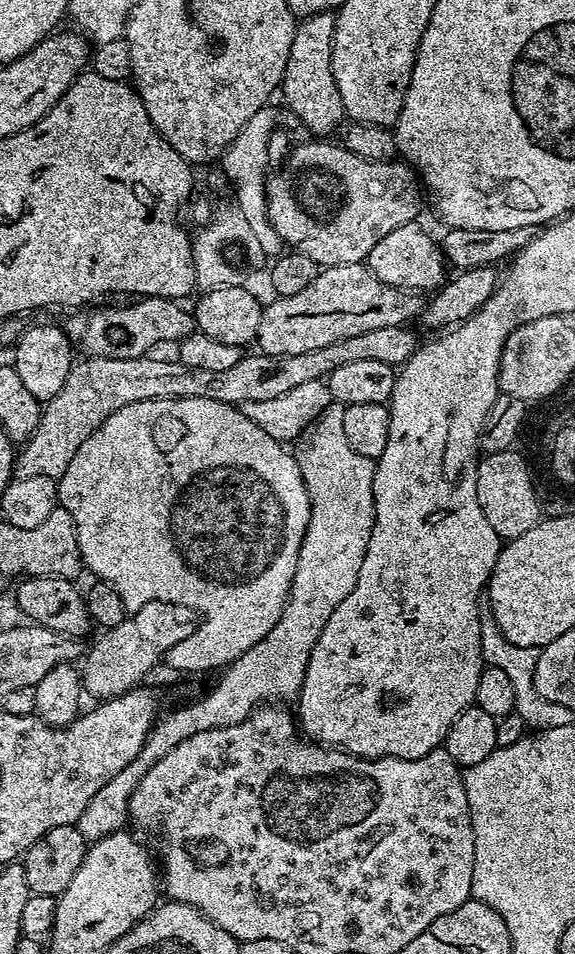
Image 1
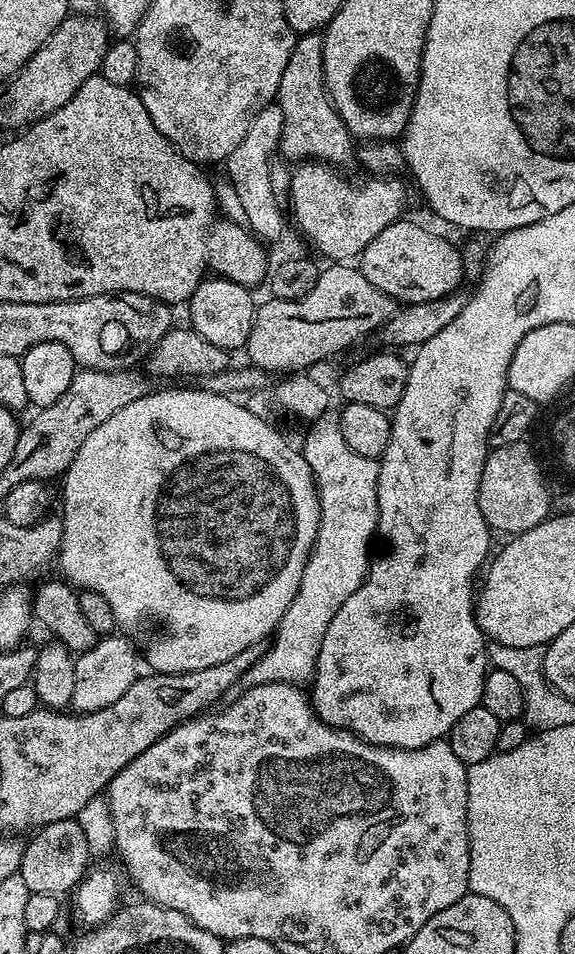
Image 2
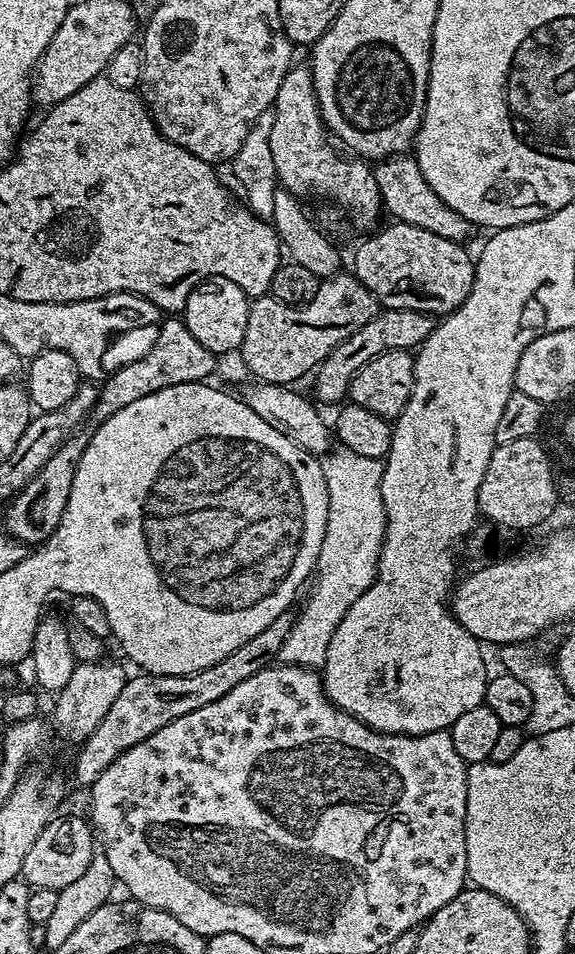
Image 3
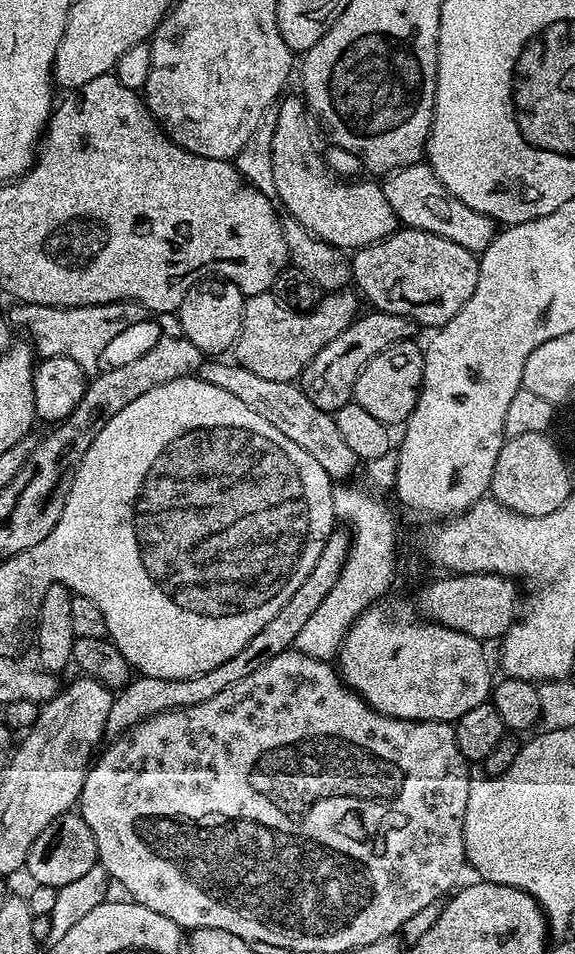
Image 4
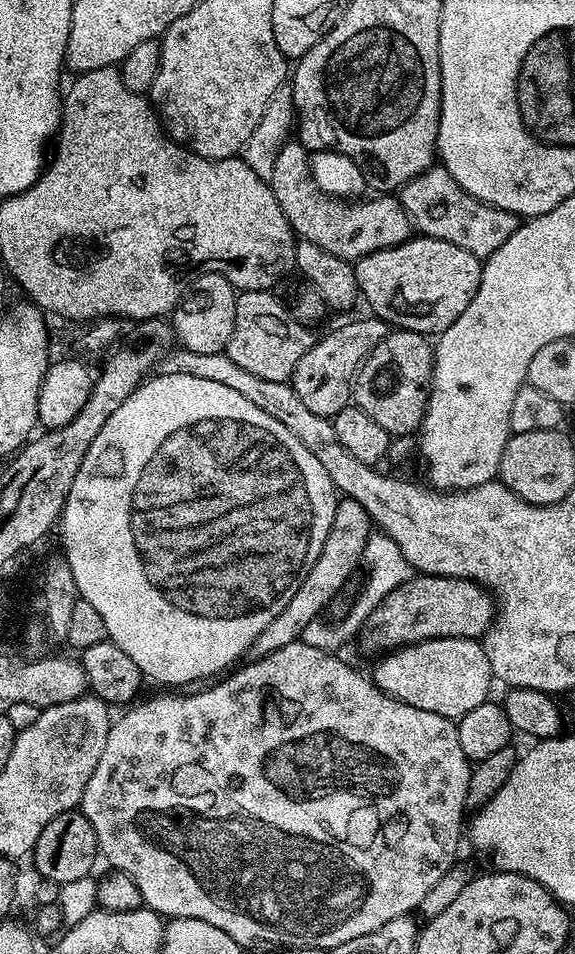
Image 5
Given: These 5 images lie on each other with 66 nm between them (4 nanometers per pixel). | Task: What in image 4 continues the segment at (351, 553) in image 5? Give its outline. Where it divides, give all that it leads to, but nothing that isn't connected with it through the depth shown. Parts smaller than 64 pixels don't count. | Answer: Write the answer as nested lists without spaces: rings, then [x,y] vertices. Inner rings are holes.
[[[344,526],[333,528],[306,582],[302,582],[302,586],[298,586],[298,590],[294,590],[294,595],[286,601],[286,606],[282,606],[282,610],[278,610],[278,614],[274,614],[274,618],[270,618],[270,622],[266,622],[266,626],[262,626],[262,630],[258,630],[258,634],[254,634],[254,638],[250,638],[250,642],[246,642],[246,646],[242,646],[242,650],[238,650],[234,658],[222,662],[222,666],[214,666],[214,670],[206,670],[206,674],[194,674],[190,678],[154,678],[137,675],[129,680],[125,688],[115,693],[112,709],[108,715],[107,735],[112,738],[123,736],[124,733],[130,732],[135,724],[140,724],[150,716],[206,702],[214,698],[214,694],[227,690],[230,686],[234,686],[234,682],[239,682],[240,679],[254,674],[254,670],[266,666],[270,658],[278,658],[278,654],[289,651],[295,645],[302,625],[314,615],[314,610],[318,610],[318,602],[322,602],[322,598],[330,594],[334,582],[338,582],[349,554],[349,529]]]

